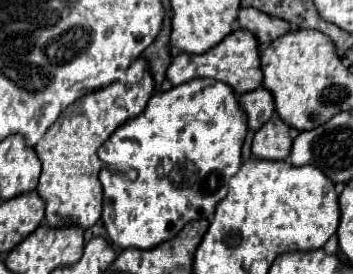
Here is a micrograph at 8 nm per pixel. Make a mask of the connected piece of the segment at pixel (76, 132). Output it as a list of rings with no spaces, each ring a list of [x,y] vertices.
[[[138,58],[126,70],[122,80],[116,80],[112,86],[102,90],[94,90],[82,96],[78,102],[70,104],[64,114],[50,126],[44,134],[42,142],[34,146],[40,162],[42,176],[36,192],[46,204],[46,224],[50,228],[68,228],[76,226],[88,230],[96,224],[102,214],[102,184],[98,180],[98,172],[102,162],[96,156],[96,150],[110,138],[110,134],[122,126],[126,120],[138,116],[148,98],[152,96],[154,80],[146,68],[144,58]]]

